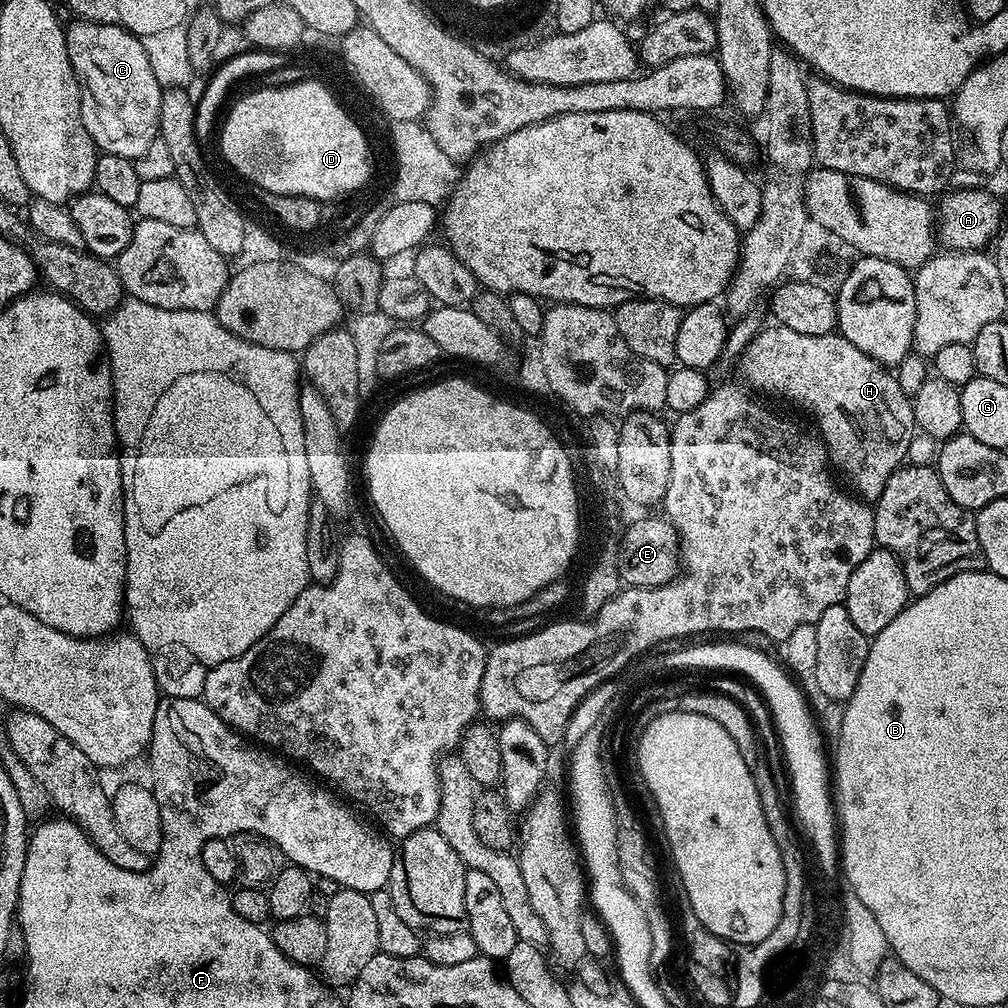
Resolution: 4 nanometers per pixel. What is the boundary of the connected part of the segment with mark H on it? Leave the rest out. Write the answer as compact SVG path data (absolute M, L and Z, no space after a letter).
M779 326L765 327L747 341L748 349L740 360L740 372L753 389L773 392L784 400L793 400L805 408L820 423L818 435L828 449L829 461L835 471L852 483L851 491L865 501L874 502L886 490L886 482L905 463L904 455L912 444L912 432L917 431L910 397L898 386L895 375L874 358L862 354L854 342L836 332L825 336L797 334Z

